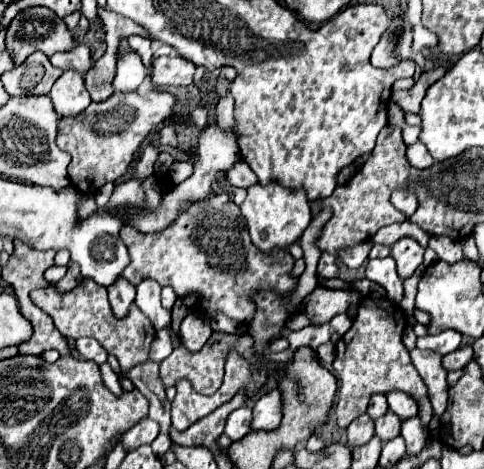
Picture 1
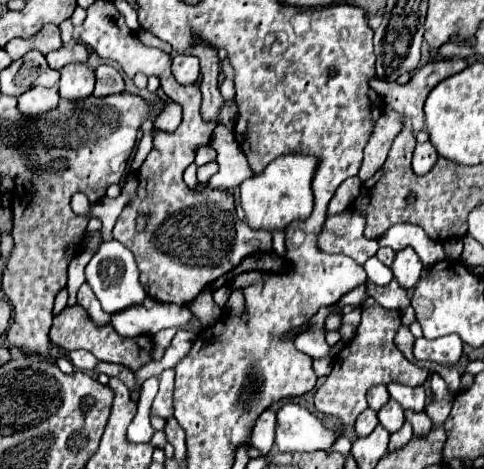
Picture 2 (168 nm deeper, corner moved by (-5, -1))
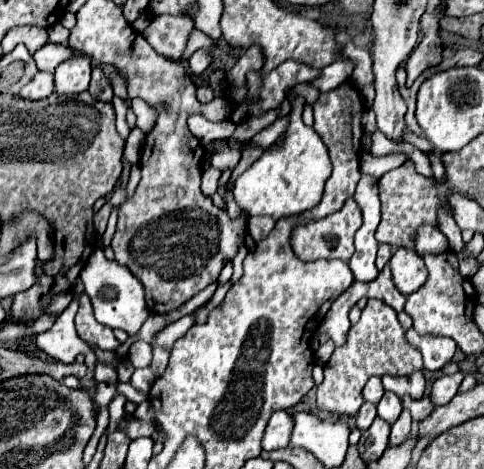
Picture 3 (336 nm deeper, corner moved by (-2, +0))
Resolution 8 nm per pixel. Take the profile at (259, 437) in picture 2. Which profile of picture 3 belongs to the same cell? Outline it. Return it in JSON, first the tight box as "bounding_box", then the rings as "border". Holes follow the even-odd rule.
{"bounding_box":[261,410,291,450],"border":[[[277,410],[271,414],[261,446],[263,450],[277,450],[277,448],[285,448],[289,444],[289,436],[291,436],[291,418],[287,410]]]}

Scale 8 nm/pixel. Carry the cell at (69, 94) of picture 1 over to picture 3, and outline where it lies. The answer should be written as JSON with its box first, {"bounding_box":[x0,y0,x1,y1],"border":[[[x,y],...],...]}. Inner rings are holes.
{"bounding_box":[55,56,91,96],"border":[[[73,56],[55,70],[55,92],[61,96],[79,94],[89,88],[91,60],[85,56]]]}

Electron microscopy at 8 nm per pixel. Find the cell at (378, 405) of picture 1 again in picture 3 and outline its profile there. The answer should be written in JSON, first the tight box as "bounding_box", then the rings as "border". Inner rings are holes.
{"bounding_box":[363,376,383,404],"border":[[[375,376],[375,378],[371,378],[371,380],[365,384],[365,388],[363,388],[363,398],[365,398],[367,402],[377,404],[377,402],[381,400],[381,396],[383,396],[381,378],[379,378],[379,376]]]}

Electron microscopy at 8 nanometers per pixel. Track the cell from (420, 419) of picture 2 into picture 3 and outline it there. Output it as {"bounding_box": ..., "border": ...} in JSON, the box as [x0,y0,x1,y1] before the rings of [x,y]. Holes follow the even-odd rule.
{"bounding_box":[403,396,433,422],"border":[[[425,396],[425,398],[421,398],[421,400],[413,400],[413,398],[403,398],[403,408],[407,408],[409,412],[411,412],[411,416],[413,416],[413,420],[415,422],[419,422],[419,420],[423,420],[423,418],[427,418],[431,412],[433,412],[433,404],[431,404],[431,400],[429,400],[429,396]]]}

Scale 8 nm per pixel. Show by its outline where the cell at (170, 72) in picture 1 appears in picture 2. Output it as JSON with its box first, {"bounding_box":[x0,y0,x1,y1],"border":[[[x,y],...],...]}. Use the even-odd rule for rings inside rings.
{"bounding_box":[172,55,200,85],"border":[[[176,55],[172,59],[172,73],[178,83],[192,85],[200,75],[200,63],[192,55]]]}

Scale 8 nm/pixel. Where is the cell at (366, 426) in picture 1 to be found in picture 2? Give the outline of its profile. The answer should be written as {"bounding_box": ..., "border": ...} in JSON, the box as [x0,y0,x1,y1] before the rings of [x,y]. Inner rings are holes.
{"bounding_box":[354,409,378,437],"border":[[[366,409],[358,415],[356,419],[356,425],[354,425],[354,431],[358,437],[366,437],[374,431],[374,427],[378,425],[378,417],[376,417],[376,411],[374,409]]]}

